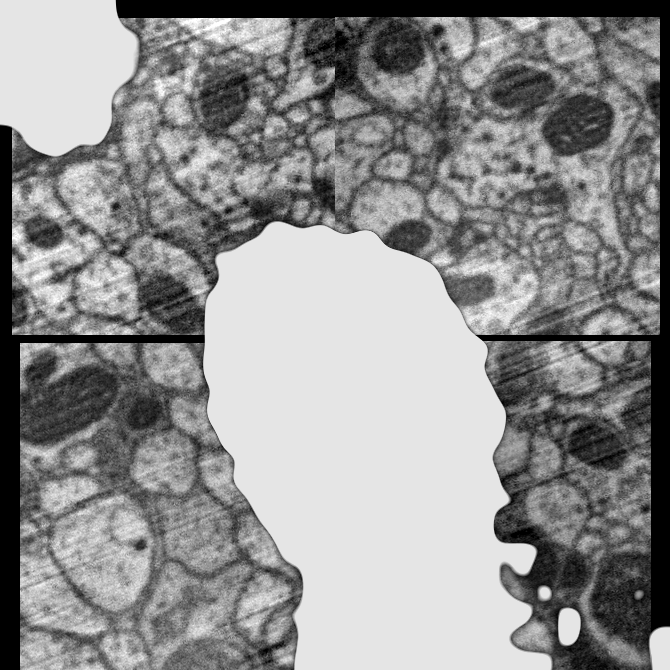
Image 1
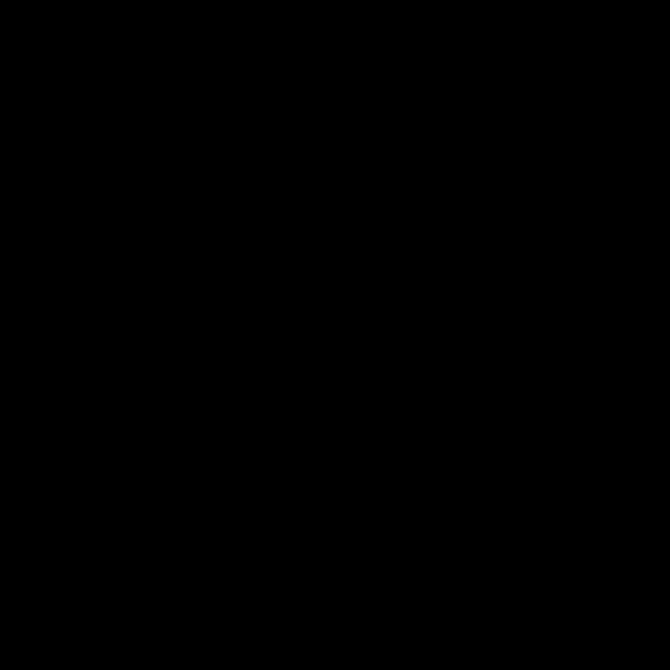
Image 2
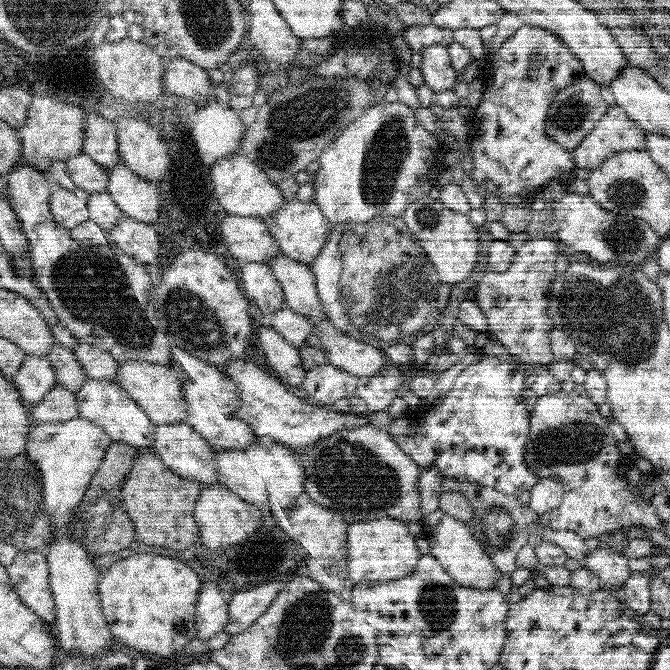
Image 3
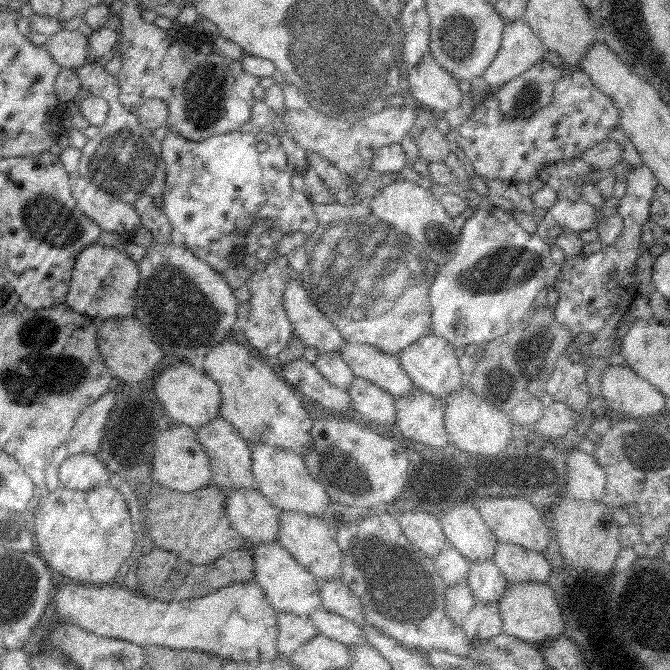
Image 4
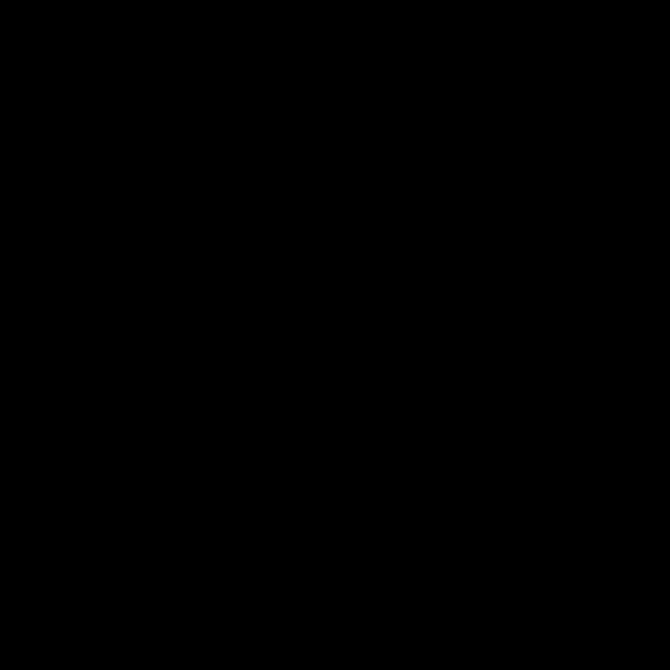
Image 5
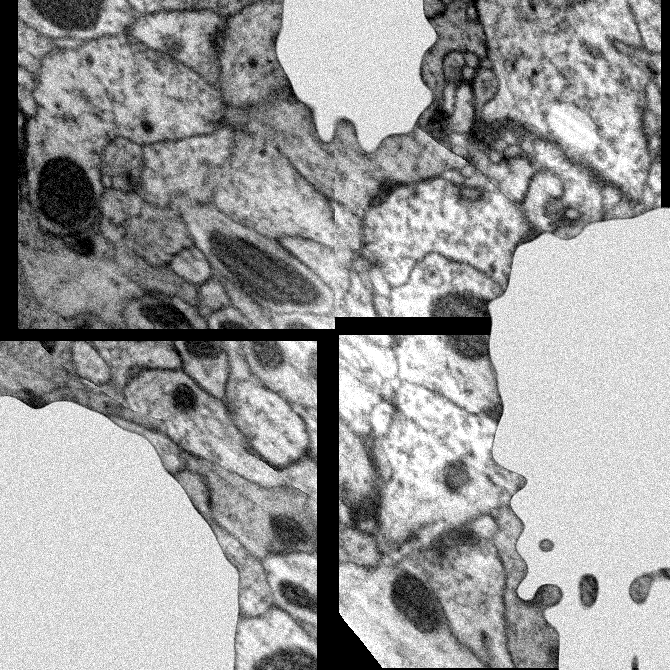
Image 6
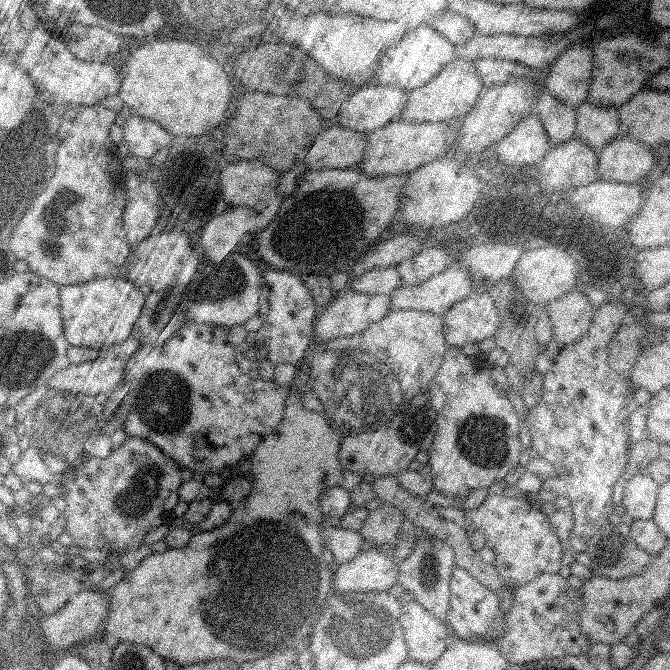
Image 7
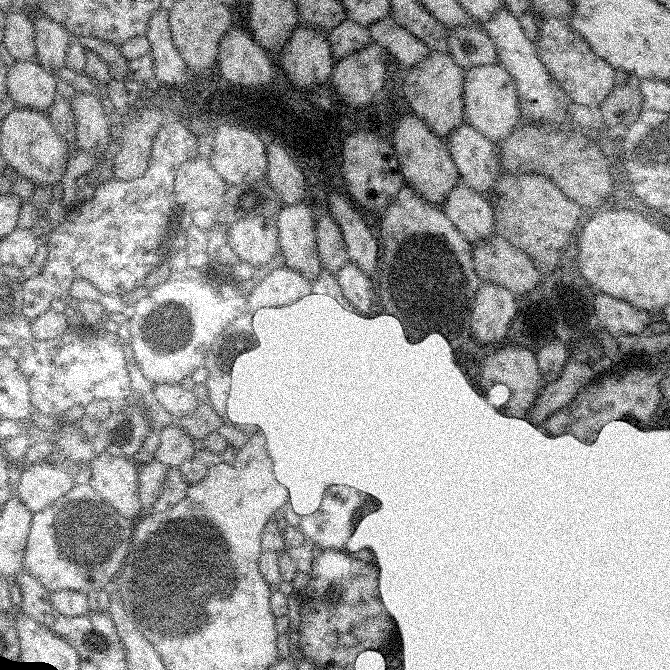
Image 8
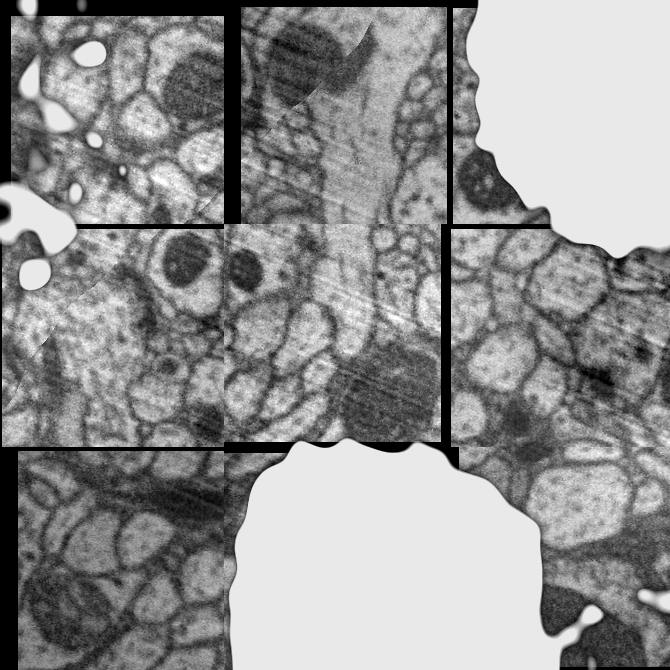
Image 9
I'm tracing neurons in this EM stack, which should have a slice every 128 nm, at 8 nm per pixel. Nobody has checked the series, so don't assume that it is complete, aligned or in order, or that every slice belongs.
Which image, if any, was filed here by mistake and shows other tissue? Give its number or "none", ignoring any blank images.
6

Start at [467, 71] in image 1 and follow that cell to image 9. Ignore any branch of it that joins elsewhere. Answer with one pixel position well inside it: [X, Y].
[144, 122]

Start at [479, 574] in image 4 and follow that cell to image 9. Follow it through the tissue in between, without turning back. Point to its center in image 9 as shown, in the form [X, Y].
[196, 625]

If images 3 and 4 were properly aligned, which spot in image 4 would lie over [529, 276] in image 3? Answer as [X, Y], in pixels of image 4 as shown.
[374, 128]

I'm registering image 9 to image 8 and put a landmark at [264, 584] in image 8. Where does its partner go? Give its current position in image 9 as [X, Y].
[419, 72]

